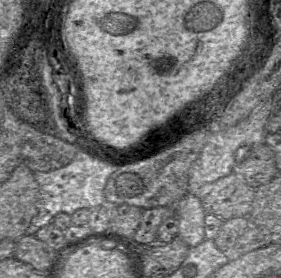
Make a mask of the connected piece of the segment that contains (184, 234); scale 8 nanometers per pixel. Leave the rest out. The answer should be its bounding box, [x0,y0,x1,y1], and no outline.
[175,193,206,247]

